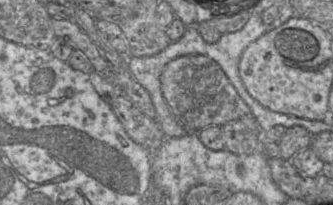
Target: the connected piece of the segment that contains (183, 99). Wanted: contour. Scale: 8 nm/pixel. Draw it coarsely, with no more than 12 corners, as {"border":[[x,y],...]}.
{"border":[[204,55],[163,69],[165,101],[188,134],[254,118]]}

